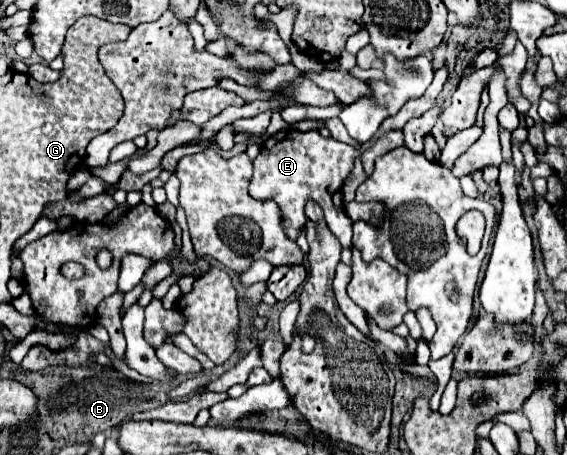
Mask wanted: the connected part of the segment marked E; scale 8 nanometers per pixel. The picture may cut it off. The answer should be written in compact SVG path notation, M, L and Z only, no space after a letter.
M285 130L269 136L261 144L259 156L253 160L253 176L249 184L249 196L255 200L273 200L281 210L281 226L287 238L297 240L303 228L303 212L307 200L317 202L323 209L325 222L337 236L343 248L351 248L351 218L345 214L341 186L353 170L353 160L361 156L359 150L337 142L333 138L323 138L317 130L297 132Z

